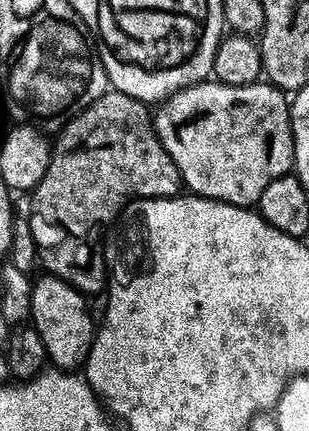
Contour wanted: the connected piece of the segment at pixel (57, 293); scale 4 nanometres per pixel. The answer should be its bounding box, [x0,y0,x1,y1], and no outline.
[30,275,96,371]

